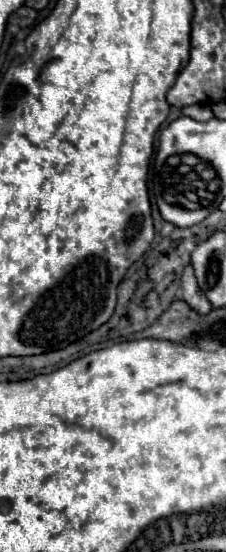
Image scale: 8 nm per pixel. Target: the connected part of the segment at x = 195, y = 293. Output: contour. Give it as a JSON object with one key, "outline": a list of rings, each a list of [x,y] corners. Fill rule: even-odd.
{"outline":[[[188,266],[188,268],[184,270],[184,274],[182,274],[182,290],[184,290],[182,300],[184,300],[192,310],[196,310],[196,312],[202,314],[202,316],[206,316],[206,314],[210,312],[210,302],[208,302],[208,298],[204,296],[204,292],[198,288],[196,278],[194,278],[194,268],[192,268],[192,266]]]}

